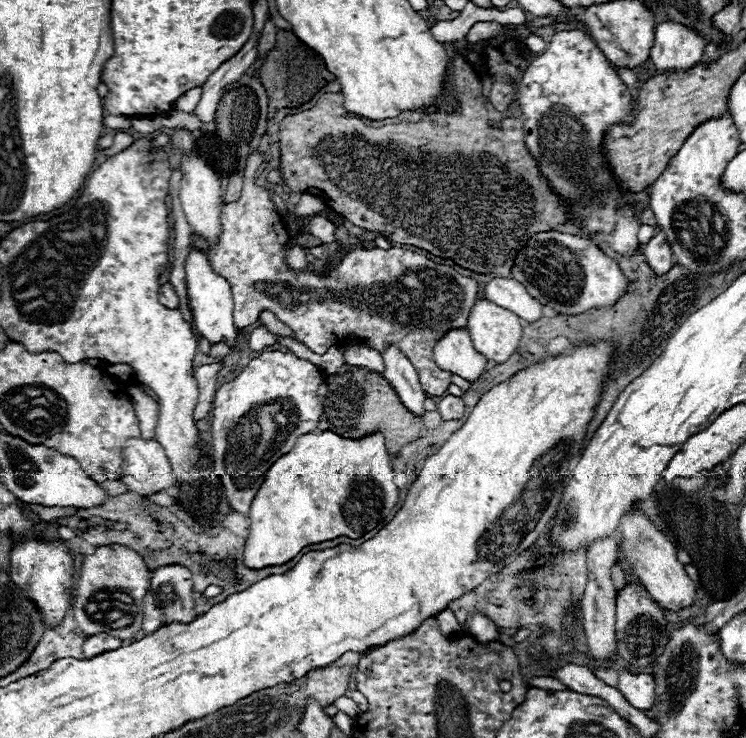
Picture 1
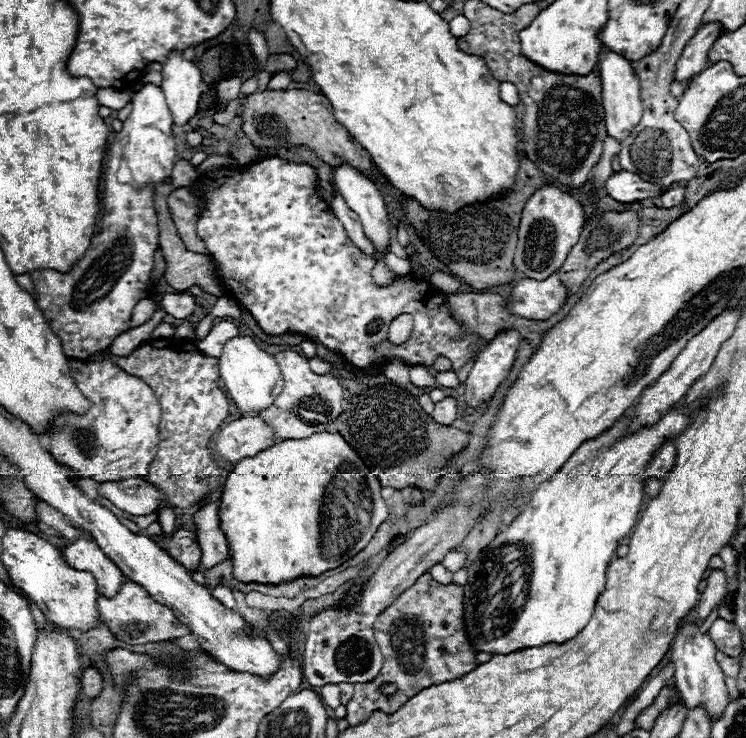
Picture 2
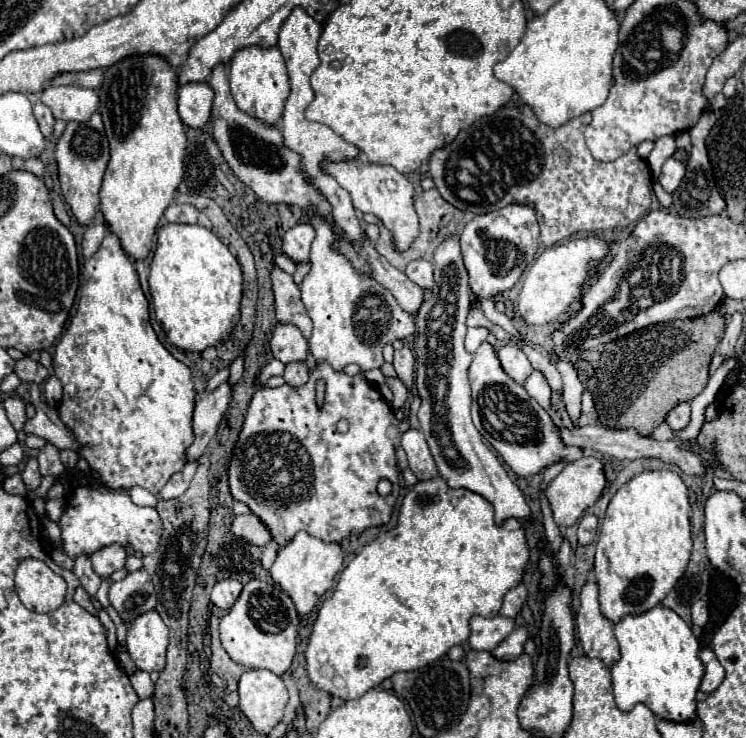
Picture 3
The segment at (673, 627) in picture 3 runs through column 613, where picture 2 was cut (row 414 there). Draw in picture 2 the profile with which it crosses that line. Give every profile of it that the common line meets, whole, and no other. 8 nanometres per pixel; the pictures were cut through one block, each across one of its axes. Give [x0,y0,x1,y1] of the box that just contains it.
[464,408,688,654]

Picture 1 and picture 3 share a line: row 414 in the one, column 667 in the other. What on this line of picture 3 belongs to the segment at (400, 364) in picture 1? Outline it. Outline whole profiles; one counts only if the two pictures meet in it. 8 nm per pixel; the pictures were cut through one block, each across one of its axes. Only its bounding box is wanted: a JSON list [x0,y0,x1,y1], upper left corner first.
[666,402,690,432]

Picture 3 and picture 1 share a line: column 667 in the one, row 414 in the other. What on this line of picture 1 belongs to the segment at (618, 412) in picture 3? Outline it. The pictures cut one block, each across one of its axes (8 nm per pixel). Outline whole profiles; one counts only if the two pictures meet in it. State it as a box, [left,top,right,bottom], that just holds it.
[318,368,424,456]

